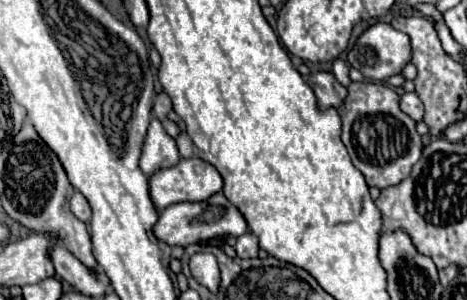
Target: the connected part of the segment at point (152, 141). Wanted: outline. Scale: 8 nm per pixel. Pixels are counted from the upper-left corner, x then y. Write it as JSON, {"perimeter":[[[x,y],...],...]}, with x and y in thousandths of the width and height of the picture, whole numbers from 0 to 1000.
{"perimeter":[[[323,397],[310,483],[306,483],[306,510],[302,510],[302,537],[298,537],[302,570],[310,583],[323,583],[323,577],[336,577],[340,563],[358,563],[375,550],[375,537],[383,530],[388,523],[383,523],[375,463],[366,463],[353,443],[353,430],[345,423],[336,397]]]}

